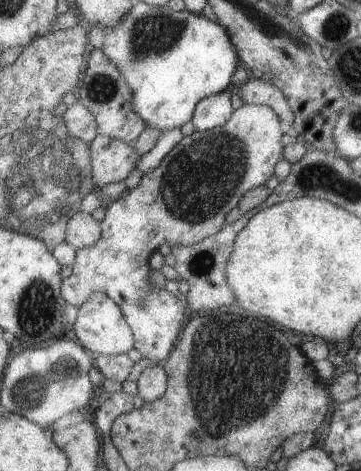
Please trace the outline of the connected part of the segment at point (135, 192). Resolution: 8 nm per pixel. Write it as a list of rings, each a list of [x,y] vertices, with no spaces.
[[[242,104],[234,109],[233,117],[223,125],[210,130],[196,130],[185,136],[169,155],[163,159],[155,171],[146,173],[136,188],[125,191],[105,209],[105,217],[100,222],[102,238],[97,245],[78,250],[71,276],[64,280],[61,295],[67,303],[77,308],[95,292],[103,292],[114,299],[126,315],[134,329],[134,347],[146,358],[157,361],[159,365],[167,361],[180,339],[181,331],[187,321],[187,303],[175,297],[173,287],[156,288],[152,286],[149,259],[163,243],[177,246],[198,244],[204,239],[219,233],[227,223],[229,211],[239,207],[243,196],[251,189],[265,185],[273,173],[275,165],[284,157],[283,134],[285,123],[279,114],[263,104]]]

